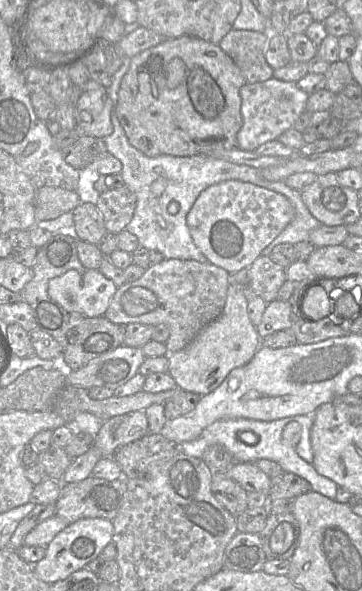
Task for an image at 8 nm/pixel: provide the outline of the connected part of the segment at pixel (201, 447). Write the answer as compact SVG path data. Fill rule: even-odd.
M313 415L292 416L273 421L260 421L247 418L224 419L206 427L201 436L196 440L180 444L179 450L189 456L201 459L211 445L219 444L225 447L238 463L253 463L259 459L271 460L278 463L283 471L296 474L307 480L311 485L311 491L335 500L339 486L329 478L320 475L312 465L312 426ZM291 421L298 421L301 425L301 438L296 447L292 447L286 443L282 437L285 425Z

